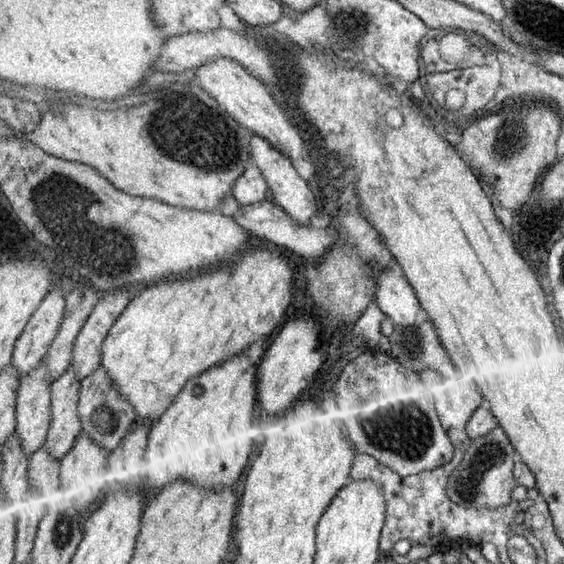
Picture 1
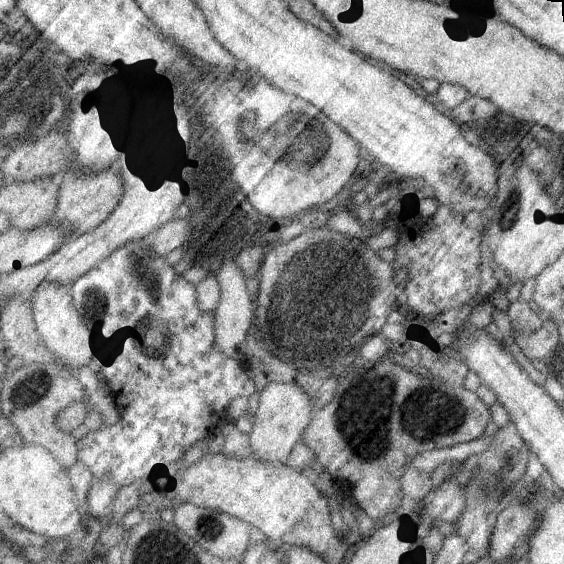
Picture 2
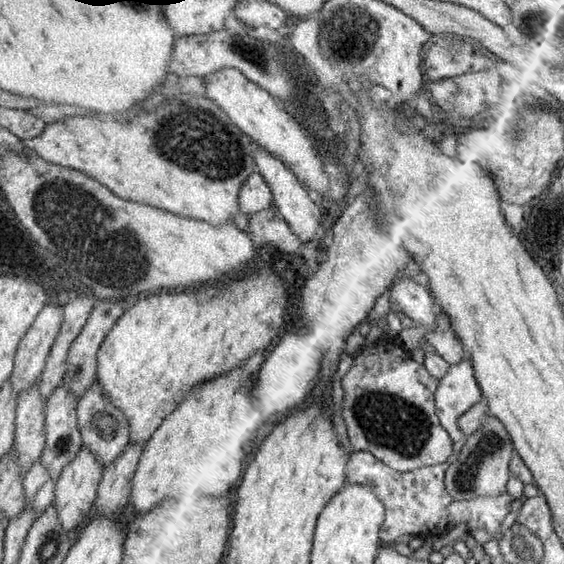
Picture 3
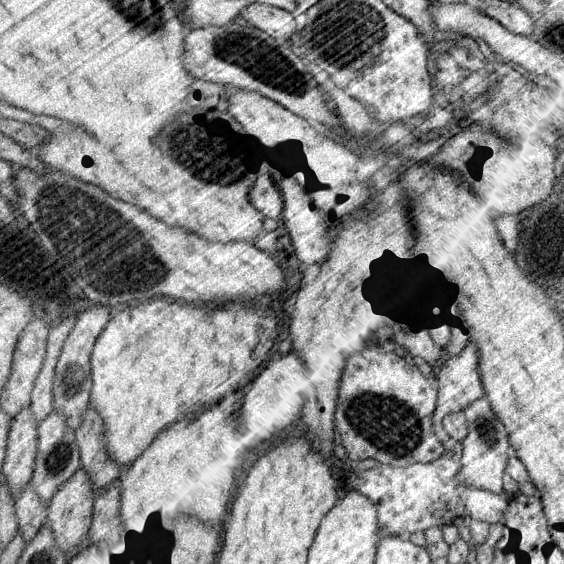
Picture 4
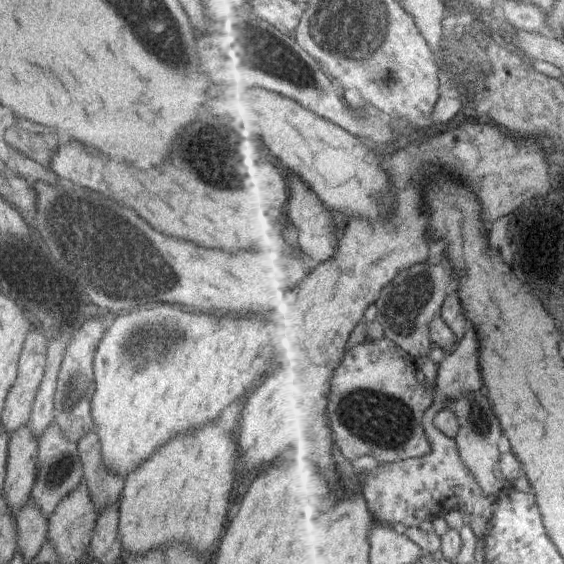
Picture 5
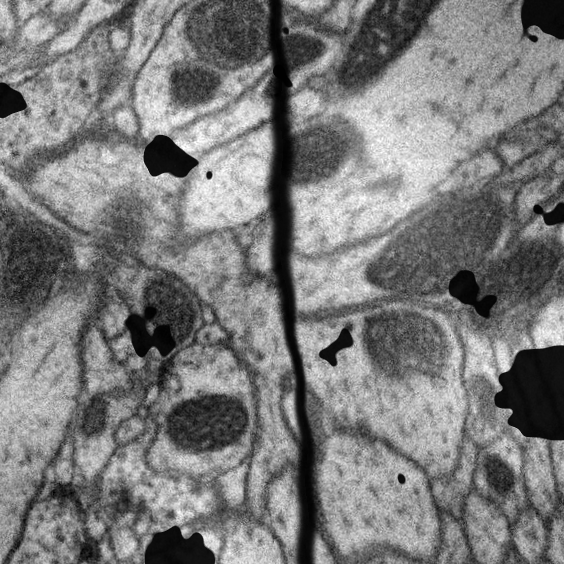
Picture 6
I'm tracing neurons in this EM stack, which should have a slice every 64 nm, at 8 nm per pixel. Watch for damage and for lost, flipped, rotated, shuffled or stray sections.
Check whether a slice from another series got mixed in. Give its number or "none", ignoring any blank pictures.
2

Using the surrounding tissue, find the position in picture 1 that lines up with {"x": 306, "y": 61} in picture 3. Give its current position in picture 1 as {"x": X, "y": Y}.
{"x": 305, "y": 57}

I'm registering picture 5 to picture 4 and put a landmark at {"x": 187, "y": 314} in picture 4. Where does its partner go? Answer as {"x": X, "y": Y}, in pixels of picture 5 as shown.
{"x": 192, "y": 317}

